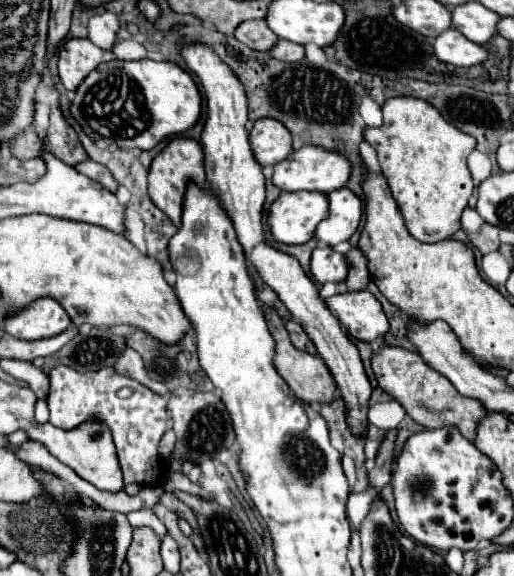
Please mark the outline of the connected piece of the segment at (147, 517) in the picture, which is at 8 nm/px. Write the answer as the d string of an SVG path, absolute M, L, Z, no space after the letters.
M140 508L136 512L130 512L128 520L132 526L150 526L160 538L164 538L164 534L166 534L166 526L156 518L152 508Z

